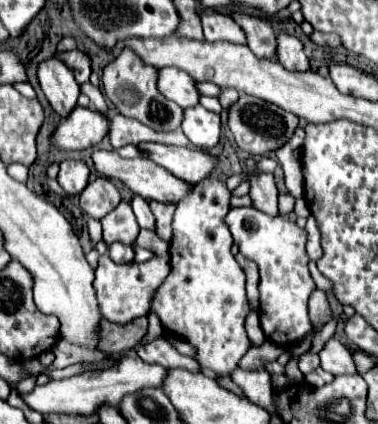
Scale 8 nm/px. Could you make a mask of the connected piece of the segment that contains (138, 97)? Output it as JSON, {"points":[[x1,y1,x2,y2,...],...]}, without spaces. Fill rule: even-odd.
{"points":[[124,49,104,69,102,85,104,85,104,91,106,91,108,99,118,107,118,111,124,117,138,119,140,123,144,123,144,125,148,125,150,129,156,129,156,131,160,131,160,129,162,131,174,131,174,129,180,127,182,109,178,105,174,105,174,101,166,101,166,97,162,97,158,93,156,75,158,75,158,67,146,65,140,57,136,57,136,53,132,49]]}

